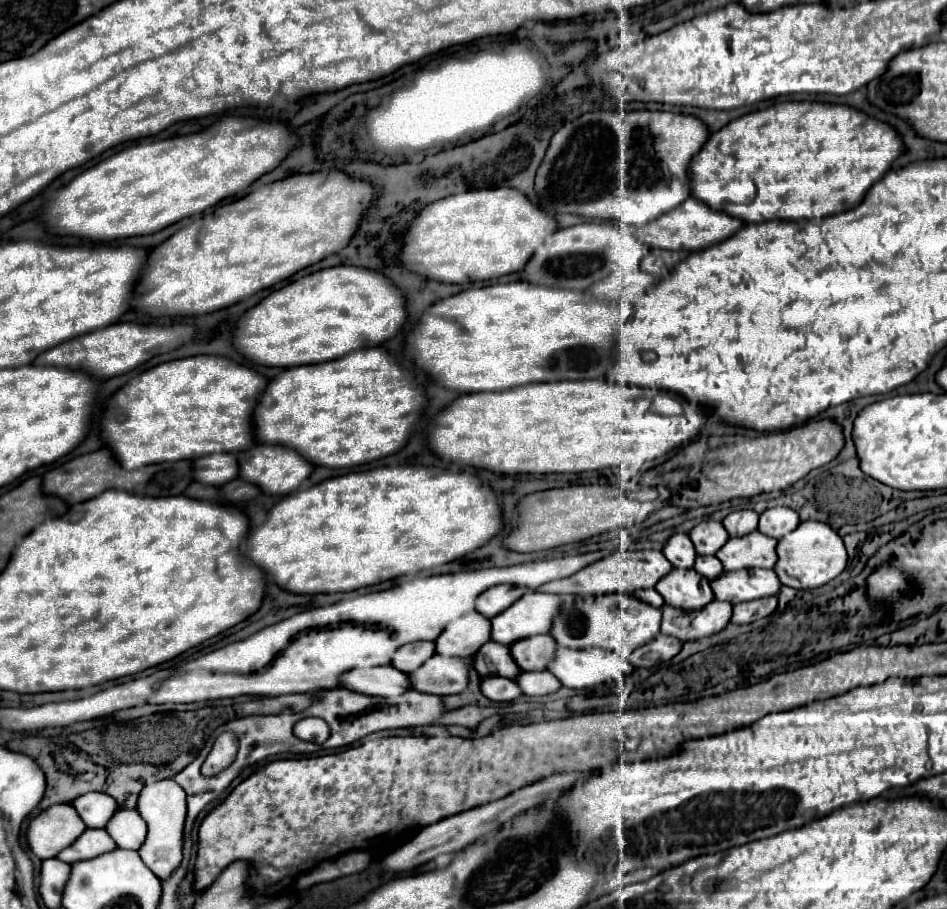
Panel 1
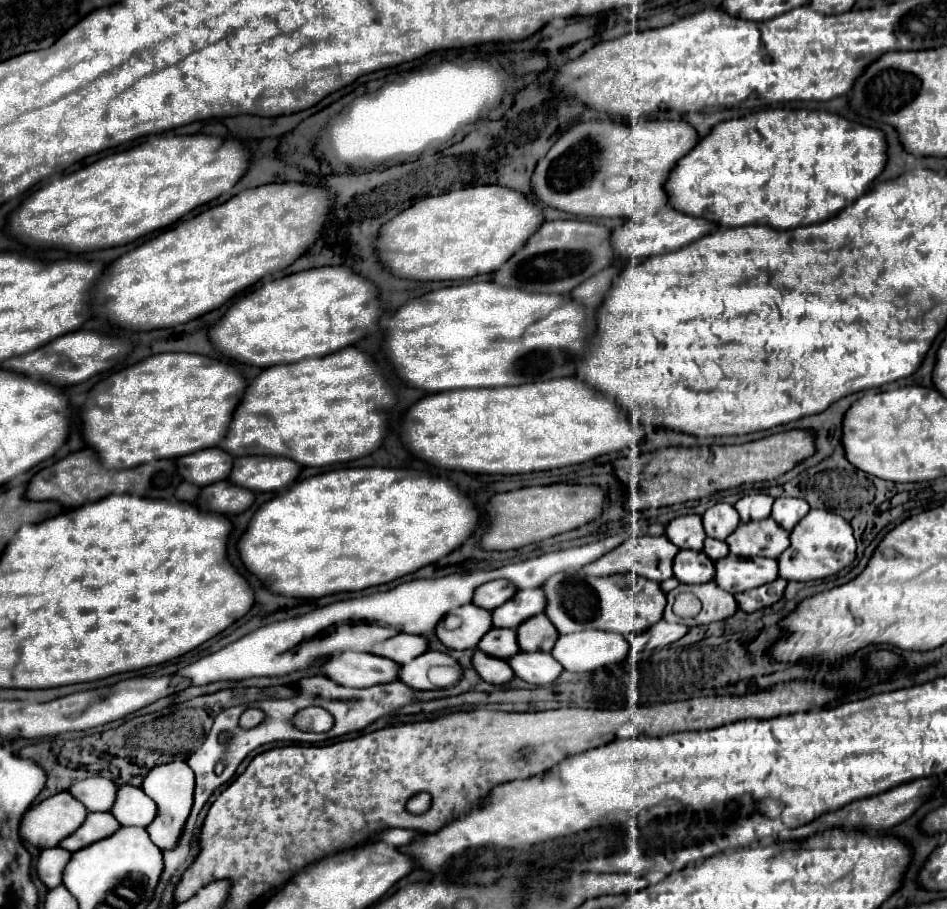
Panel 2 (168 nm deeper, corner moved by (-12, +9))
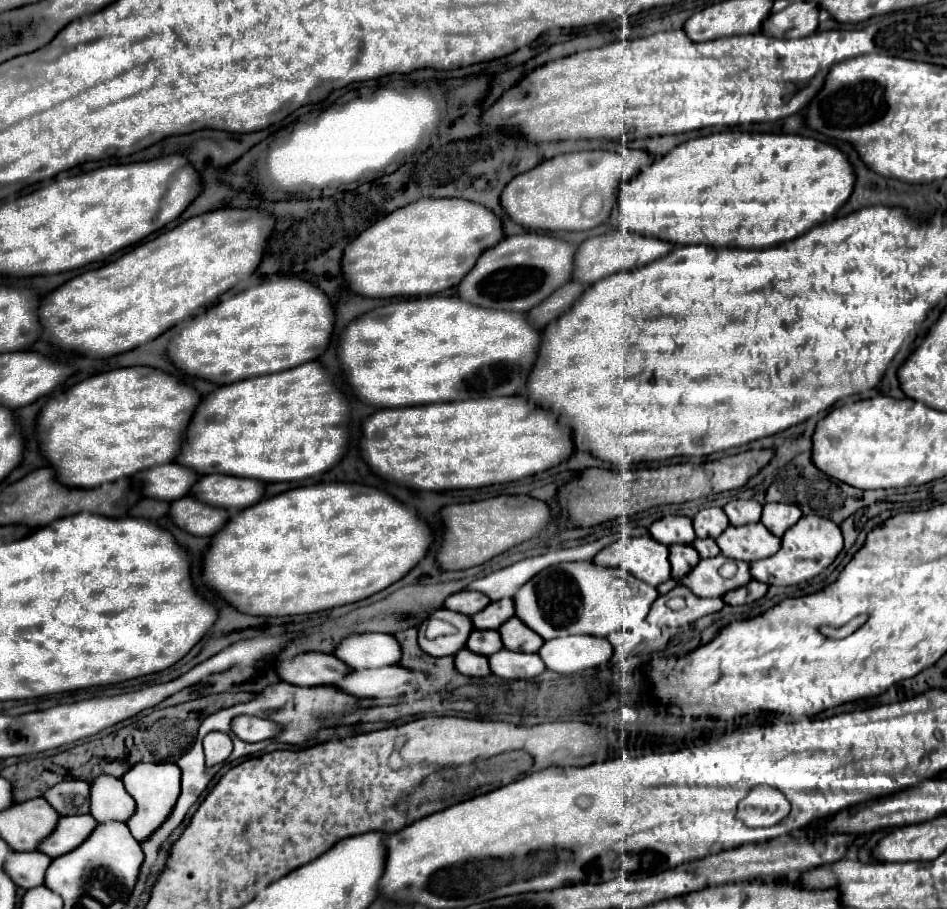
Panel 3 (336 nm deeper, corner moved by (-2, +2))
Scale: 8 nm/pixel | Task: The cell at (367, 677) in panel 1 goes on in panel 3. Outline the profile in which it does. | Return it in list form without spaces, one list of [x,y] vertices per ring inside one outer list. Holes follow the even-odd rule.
[[[299,653],[279,663],[277,675],[285,683],[315,687],[315,685],[333,685],[335,681],[347,675],[349,667],[333,655],[327,653]]]

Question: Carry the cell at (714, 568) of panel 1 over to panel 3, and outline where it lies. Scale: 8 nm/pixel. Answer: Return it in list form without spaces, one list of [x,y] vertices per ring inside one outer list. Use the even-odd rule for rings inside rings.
[[[695,539],[693,541],[693,547],[697,549],[699,557],[701,559],[707,559],[707,557],[717,557],[721,551],[717,547],[717,543],[713,539]]]

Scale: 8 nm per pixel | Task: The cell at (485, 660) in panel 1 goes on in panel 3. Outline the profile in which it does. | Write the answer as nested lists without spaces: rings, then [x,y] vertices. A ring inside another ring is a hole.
[[[473,629],[469,639],[467,639],[467,649],[471,649],[473,653],[485,655],[489,657],[491,653],[495,653],[497,649],[501,649],[501,637],[497,631],[477,631]]]

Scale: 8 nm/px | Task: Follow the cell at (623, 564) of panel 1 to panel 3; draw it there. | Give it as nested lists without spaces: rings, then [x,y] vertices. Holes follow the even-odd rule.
[[[629,537],[619,539],[595,555],[595,563],[603,567],[623,567],[631,571],[637,579],[657,587],[671,579],[669,549],[653,537]]]

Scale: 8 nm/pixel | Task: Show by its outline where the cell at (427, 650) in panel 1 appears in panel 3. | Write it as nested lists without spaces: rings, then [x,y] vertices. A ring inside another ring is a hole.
[[[359,633],[347,635],[333,651],[341,657],[349,669],[375,669],[395,665],[401,659],[401,647],[397,639],[387,633]]]

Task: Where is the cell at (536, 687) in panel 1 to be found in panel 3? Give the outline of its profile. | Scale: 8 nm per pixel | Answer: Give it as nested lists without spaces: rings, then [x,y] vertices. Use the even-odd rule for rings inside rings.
[[[501,649],[489,657],[491,671],[501,679],[533,679],[545,671],[545,665],[537,653],[515,653]]]

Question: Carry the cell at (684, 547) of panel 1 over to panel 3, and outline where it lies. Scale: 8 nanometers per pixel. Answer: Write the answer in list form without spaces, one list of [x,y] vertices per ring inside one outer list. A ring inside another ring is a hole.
[[[669,515],[669,517],[663,517],[663,519],[655,521],[649,527],[649,533],[655,541],[659,541],[663,545],[673,545],[673,543],[689,545],[695,539],[691,519],[681,517],[681,515]]]

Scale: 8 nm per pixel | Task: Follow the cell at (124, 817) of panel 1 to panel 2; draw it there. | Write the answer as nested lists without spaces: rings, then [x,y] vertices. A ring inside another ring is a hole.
[[[121,786],[117,790],[117,800],[111,808],[111,814],[121,826],[139,826],[147,828],[151,818],[155,818],[155,802],[135,786]]]

